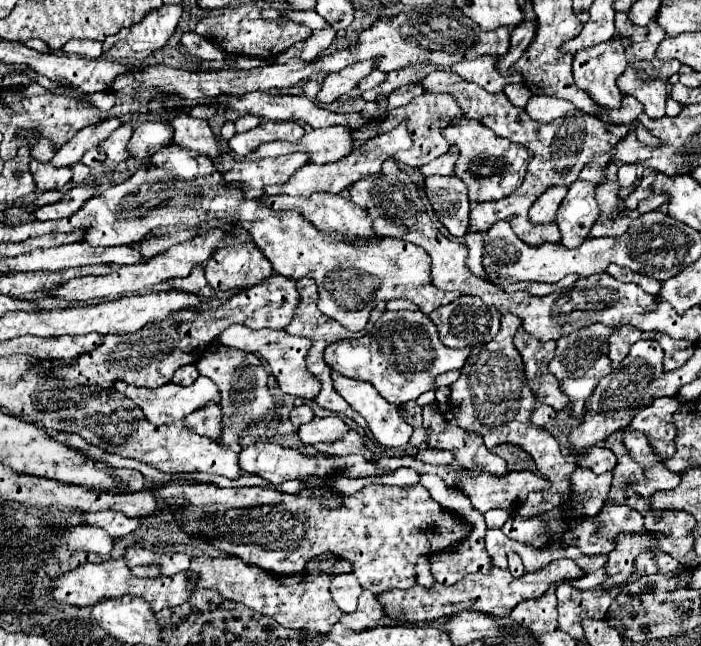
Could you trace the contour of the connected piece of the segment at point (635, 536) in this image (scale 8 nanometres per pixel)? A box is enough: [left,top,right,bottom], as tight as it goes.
[601,533,659,591]

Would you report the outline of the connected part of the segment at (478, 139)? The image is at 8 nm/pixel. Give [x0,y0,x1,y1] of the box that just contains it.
[445,119,531,201]

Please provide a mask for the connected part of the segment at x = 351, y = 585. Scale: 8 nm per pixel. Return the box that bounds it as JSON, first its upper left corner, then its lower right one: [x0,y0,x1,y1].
[331,573,362,613]

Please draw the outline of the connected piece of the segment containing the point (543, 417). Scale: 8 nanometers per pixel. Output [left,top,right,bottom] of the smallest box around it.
[531,403,555,427]

